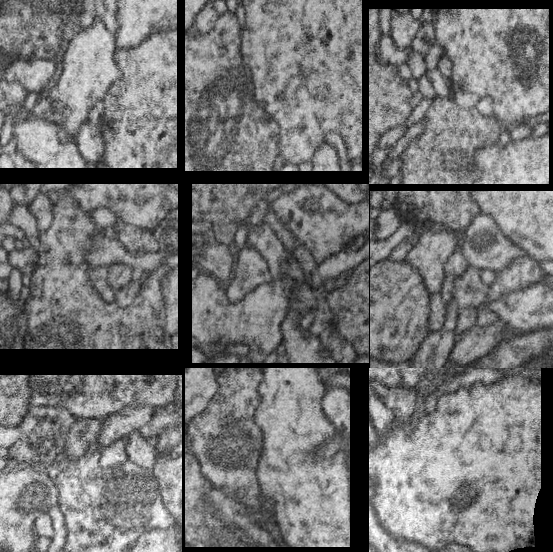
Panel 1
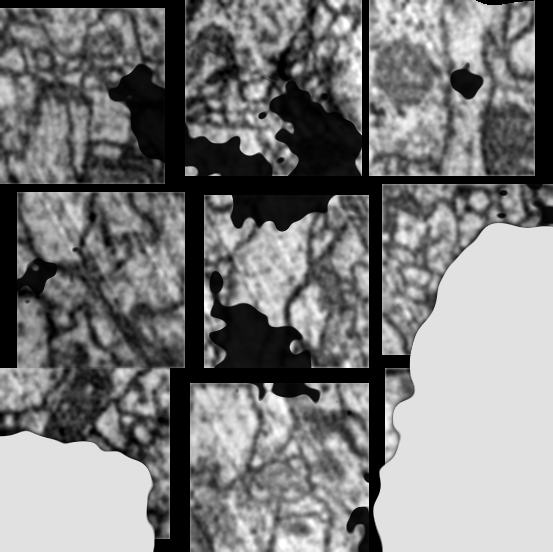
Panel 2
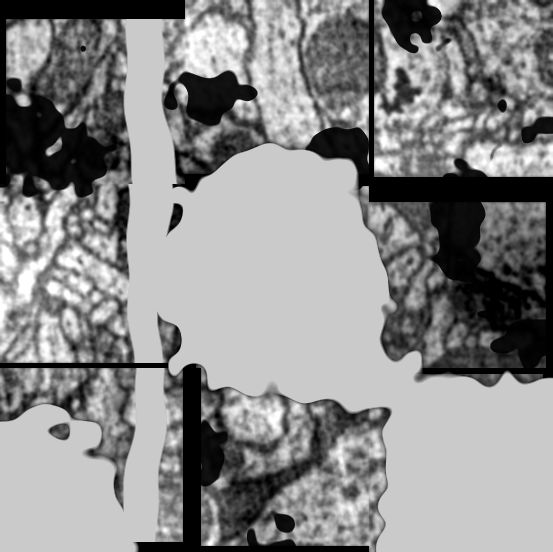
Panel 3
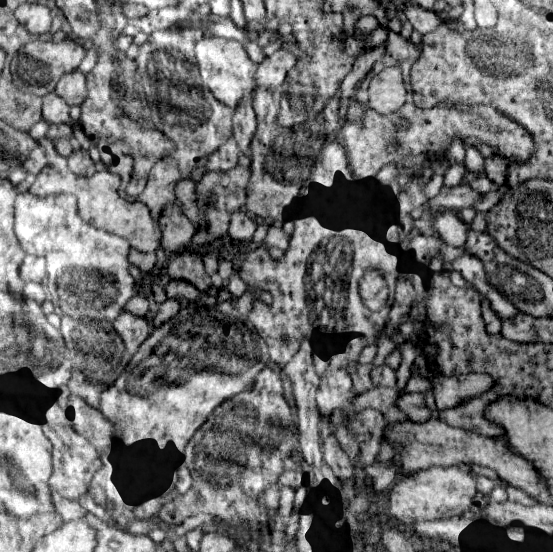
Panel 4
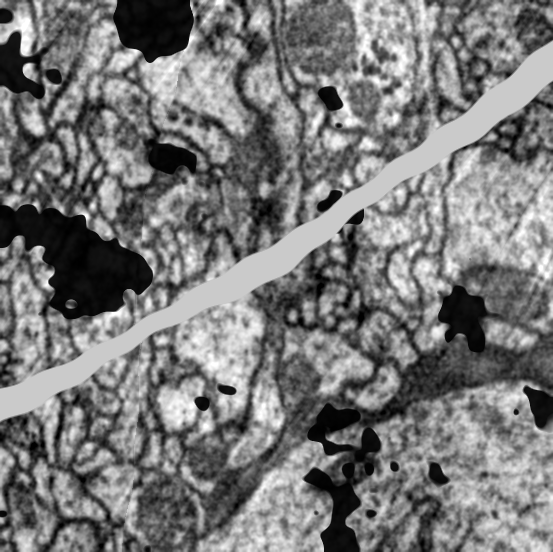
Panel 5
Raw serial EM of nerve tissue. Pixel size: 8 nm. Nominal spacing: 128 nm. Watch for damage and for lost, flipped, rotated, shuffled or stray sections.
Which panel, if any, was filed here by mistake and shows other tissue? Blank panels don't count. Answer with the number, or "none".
4

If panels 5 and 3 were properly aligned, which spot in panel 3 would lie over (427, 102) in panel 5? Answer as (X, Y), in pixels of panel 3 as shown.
(450, 126)

